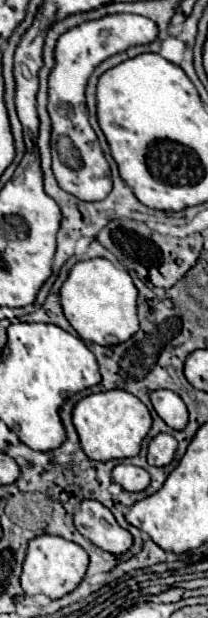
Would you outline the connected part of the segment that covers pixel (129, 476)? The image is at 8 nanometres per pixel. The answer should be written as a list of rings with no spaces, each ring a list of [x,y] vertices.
[[[117,464],[113,468],[113,482],[117,482],[127,492],[141,492],[149,486],[151,478],[147,470],[133,464]]]

